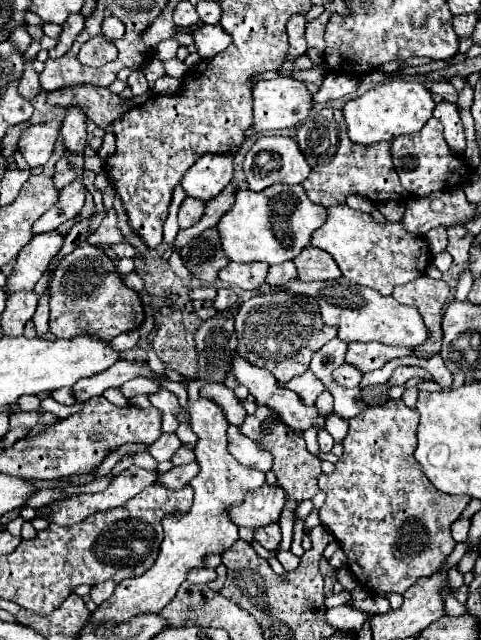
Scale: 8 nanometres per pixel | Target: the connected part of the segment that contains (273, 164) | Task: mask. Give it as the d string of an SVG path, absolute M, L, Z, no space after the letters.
M260 136L246 154L244 174L248 188L254 192L262 192L272 184L300 184L310 174L310 164L300 152L296 140L286 136Z

